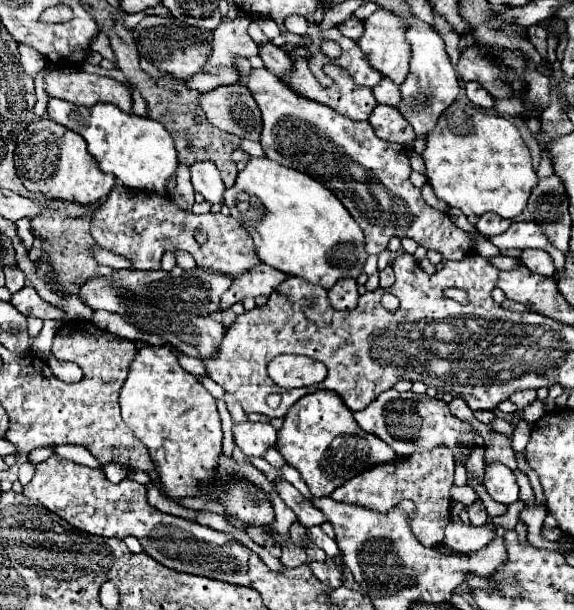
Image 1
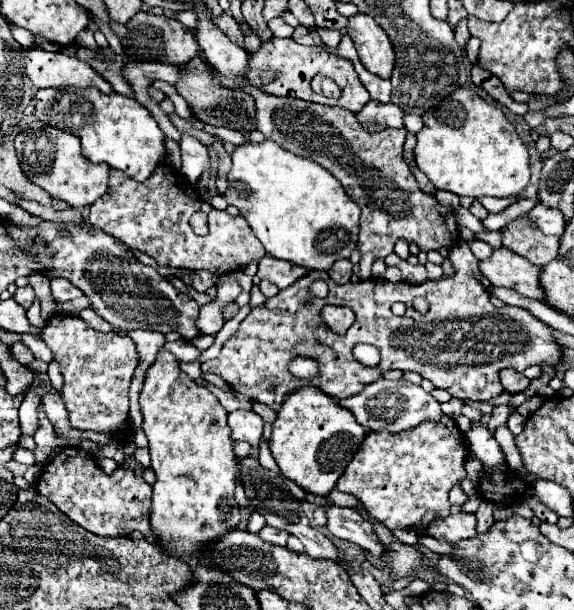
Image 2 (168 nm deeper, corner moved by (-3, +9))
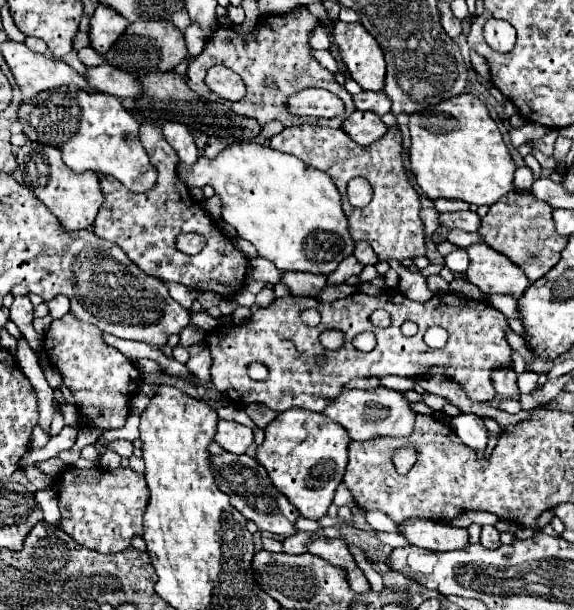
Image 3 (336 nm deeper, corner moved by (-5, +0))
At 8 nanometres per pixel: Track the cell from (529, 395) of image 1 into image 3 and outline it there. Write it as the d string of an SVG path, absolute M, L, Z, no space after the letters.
M503 368L503 370L495 370L495 374L491 374L491 382L495 386L495 392L501 398L513 398L519 394L517 388L517 374L513 372L513 368Z

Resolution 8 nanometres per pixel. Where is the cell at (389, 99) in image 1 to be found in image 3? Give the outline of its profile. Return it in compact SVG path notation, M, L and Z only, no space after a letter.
M363 90L361 94L353 96L353 102L355 102L357 110L375 112L379 116L383 116L383 114L387 114L391 110L391 100L387 100L387 96L381 94L381 92Z

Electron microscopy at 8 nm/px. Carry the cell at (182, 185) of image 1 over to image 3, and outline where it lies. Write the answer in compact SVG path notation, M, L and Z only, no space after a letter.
M101 64L101 66L93 66L85 70L85 80L89 82L89 86L97 92L105 92L117 98L137 98L141 94L141 86L137 82L135 76L117 70L113 66Z

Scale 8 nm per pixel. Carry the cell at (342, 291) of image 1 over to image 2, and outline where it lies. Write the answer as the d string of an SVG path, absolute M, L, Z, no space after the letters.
M341 259L333 265L333 269L329 271L329 277L337 283L337 285L345 285L351 281L353 275L353 263L349 259Z

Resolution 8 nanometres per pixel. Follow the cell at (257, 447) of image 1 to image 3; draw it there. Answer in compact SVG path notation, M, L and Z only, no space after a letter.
M219 420L217 422L217 434L213 438L225 452L231 454L245 454L247 448L253 444L253 430L247 426L241 426L237 422Z

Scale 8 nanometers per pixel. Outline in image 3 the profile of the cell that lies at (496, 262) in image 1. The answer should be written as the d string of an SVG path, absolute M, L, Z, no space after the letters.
M453 250L445 256L445 266L455 272L455 274L463 274L469 266L469 260L467 260L467 252L465 250Z

